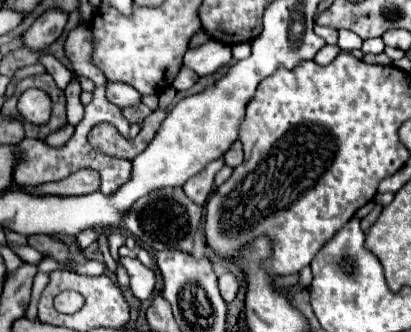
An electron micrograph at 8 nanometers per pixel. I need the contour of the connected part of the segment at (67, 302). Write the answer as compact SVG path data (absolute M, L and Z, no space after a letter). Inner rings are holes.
M64 291L54 298L54 308L62 314L74 314L84 306L84 298L75 291Z

